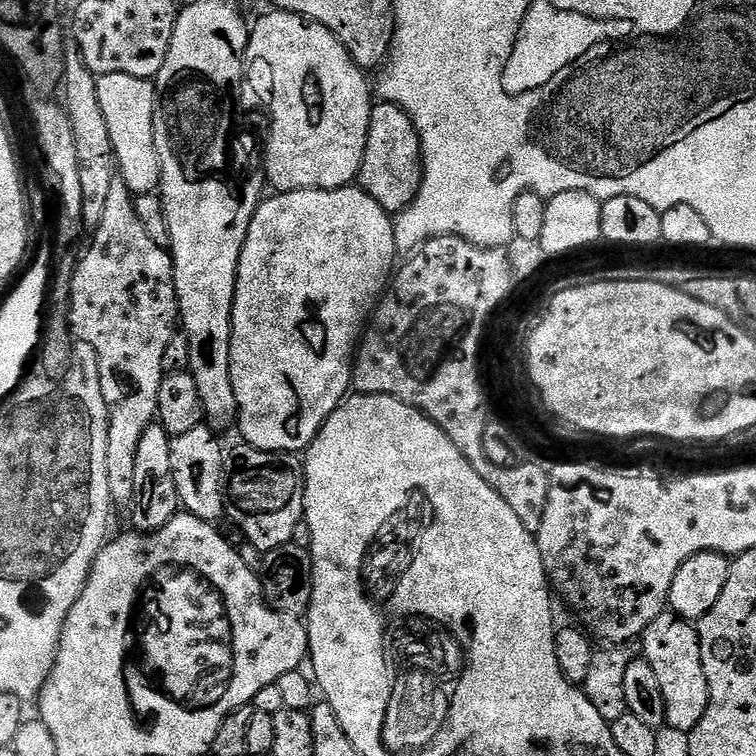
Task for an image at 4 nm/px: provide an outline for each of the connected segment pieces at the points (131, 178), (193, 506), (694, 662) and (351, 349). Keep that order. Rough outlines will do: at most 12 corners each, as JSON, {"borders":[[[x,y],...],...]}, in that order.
{"borders":[[[97,76],[116,167],[133,197],[162,178],[156,86]],[[207,423],[172,437],[183,511],[225,519],[224,458]],[[665,610],[646,626],[666,724],[702,722],[708,679],[696,624]],[[359,186],[261,203],[238,262],[243,443],[303,453],[397,267]]]}

